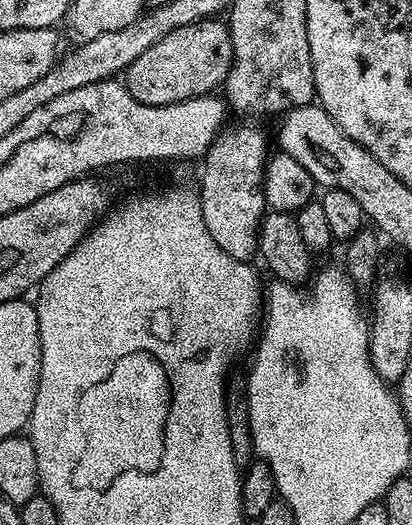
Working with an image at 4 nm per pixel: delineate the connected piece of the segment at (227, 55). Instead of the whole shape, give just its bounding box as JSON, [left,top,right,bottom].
[123,19,234,105]

